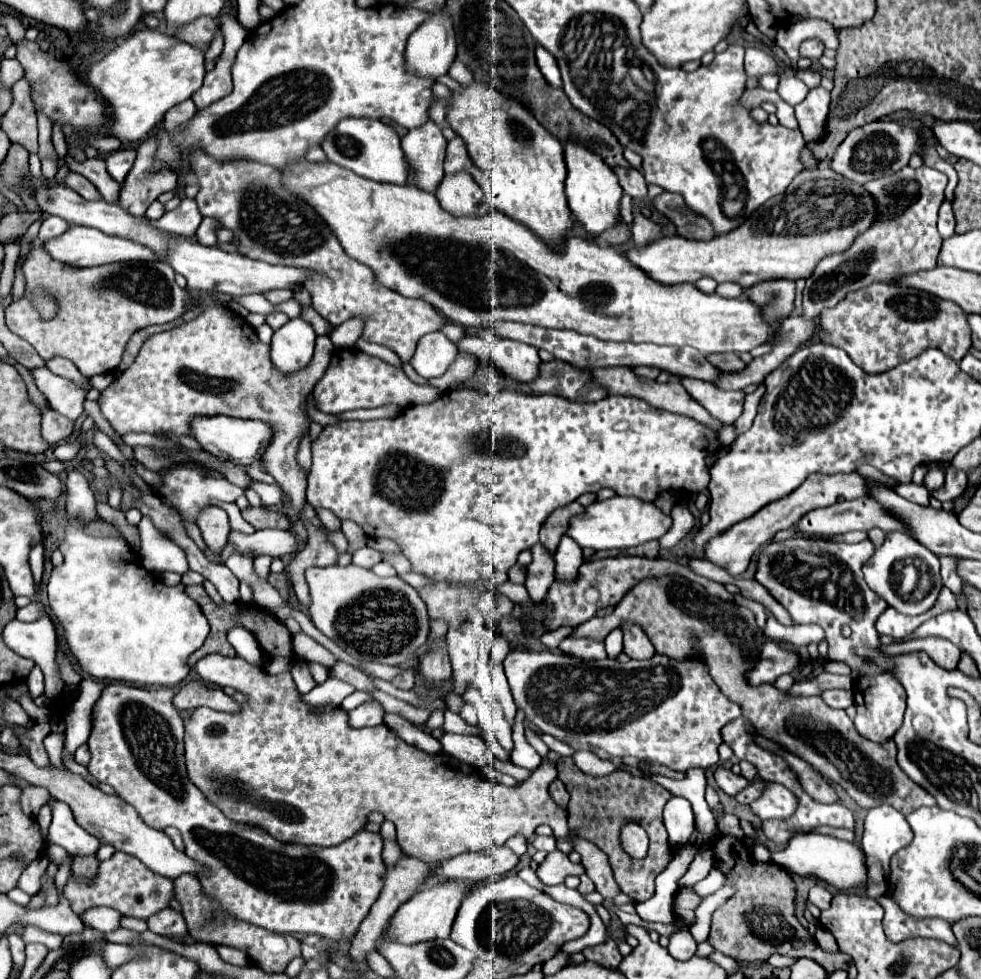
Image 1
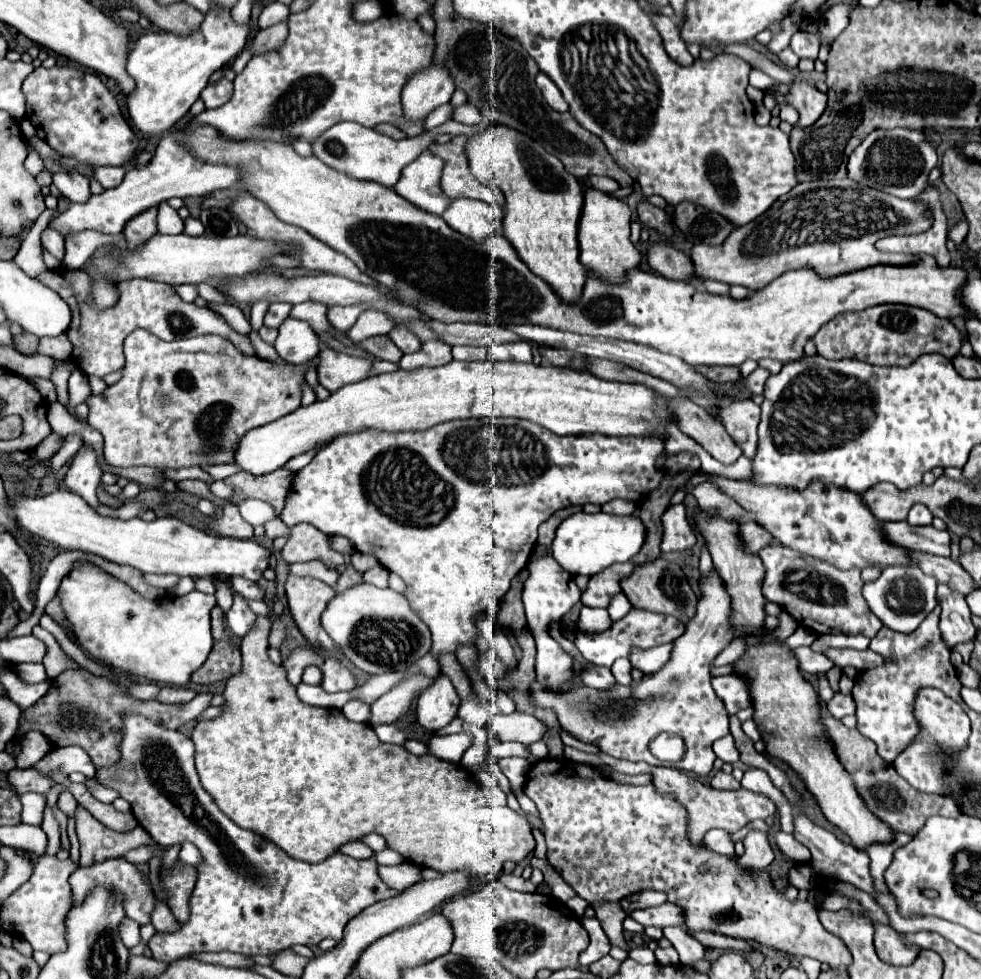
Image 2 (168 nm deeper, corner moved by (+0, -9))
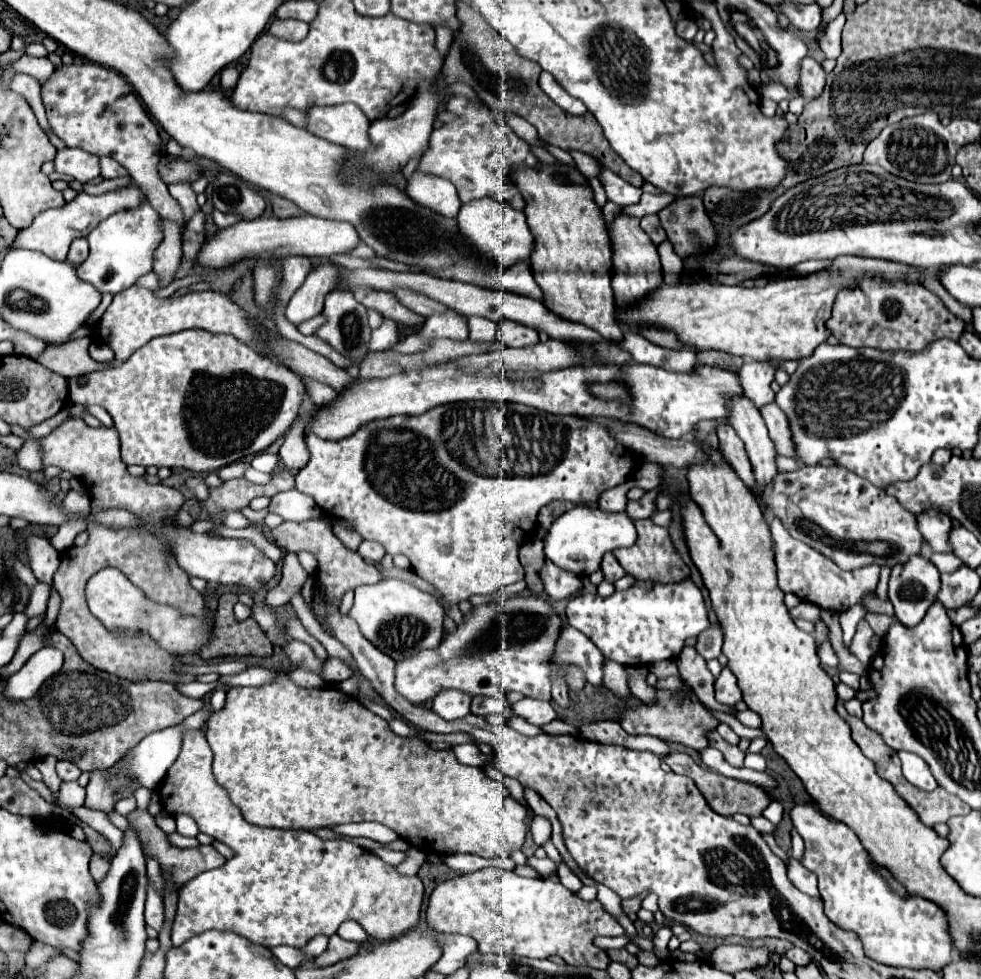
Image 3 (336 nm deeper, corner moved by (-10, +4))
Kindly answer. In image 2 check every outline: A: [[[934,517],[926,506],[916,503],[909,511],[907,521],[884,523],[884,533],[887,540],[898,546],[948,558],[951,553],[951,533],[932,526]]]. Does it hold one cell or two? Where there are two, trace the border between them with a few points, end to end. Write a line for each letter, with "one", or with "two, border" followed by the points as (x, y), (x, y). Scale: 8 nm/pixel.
A: two, border (907, 521), (912, 526), (931, 525)

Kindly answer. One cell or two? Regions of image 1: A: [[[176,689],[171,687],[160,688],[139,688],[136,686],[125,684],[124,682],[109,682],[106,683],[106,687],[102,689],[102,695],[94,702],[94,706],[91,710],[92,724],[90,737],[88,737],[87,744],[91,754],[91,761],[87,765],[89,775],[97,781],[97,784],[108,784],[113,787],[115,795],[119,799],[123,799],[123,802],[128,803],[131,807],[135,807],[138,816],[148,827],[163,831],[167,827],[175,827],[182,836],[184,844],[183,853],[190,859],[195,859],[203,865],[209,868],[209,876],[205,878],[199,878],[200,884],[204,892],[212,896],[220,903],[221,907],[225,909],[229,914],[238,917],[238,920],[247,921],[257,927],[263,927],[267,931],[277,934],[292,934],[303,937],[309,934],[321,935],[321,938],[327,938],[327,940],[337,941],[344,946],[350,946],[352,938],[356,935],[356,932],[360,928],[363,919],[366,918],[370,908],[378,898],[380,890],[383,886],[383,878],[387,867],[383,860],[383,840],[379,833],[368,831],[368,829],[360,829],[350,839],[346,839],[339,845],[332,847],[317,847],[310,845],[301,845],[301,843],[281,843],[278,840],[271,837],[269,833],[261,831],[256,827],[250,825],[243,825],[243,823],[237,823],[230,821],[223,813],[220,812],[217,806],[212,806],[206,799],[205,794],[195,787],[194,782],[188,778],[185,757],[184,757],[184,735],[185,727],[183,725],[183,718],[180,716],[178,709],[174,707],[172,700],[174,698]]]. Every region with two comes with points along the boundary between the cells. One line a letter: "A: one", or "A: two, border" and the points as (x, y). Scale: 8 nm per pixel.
A: one

